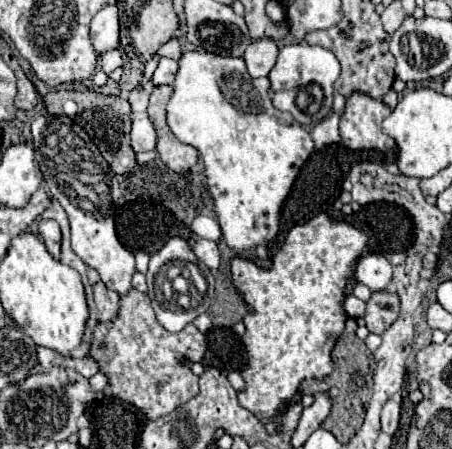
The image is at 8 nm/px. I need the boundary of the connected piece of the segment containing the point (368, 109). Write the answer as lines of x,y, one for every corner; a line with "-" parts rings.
362,92
350,94
340,118
342,144
350,150
390,150
394,140
382,132
382,120
388,114
390,108
382,100
374,100

